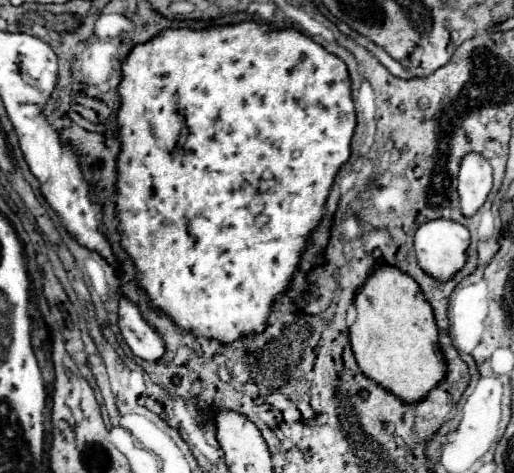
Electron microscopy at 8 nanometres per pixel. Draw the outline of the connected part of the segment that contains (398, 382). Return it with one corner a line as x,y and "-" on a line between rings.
374,249
372,255
378,265
354,295
358,317
350,325
350,345
366,377
402,401
418,401
446,377
446,361
438,345
434,313
418,283
408,273
384,263
380,249

